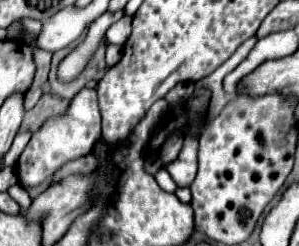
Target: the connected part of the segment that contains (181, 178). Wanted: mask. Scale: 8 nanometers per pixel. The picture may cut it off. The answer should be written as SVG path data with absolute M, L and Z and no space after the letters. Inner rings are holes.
M198 135L186 136L183 149L181 149L177 161L173 161L173 163L167 165L171 177L175 179L175 183L177 183L179 187L189 187L189 185L193 183L193 179L195 179L195 173L197 173L198 170L198 145Z

